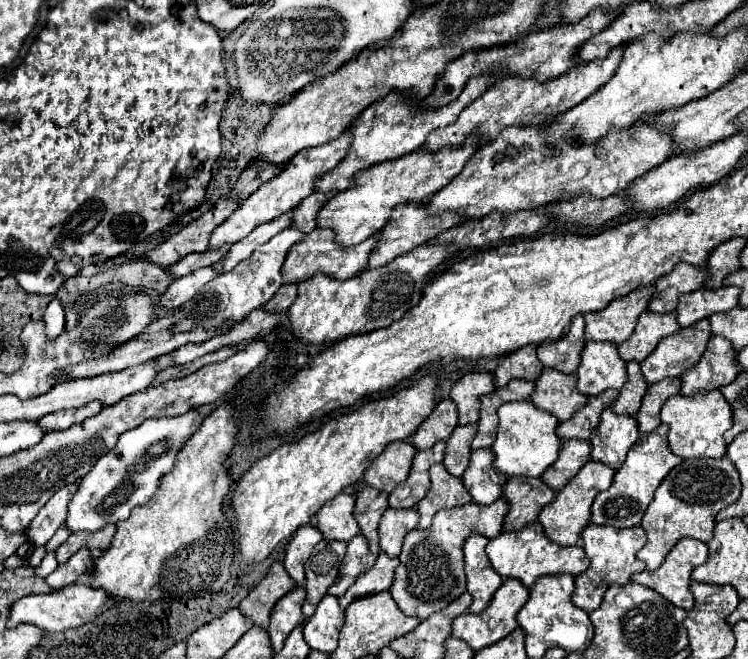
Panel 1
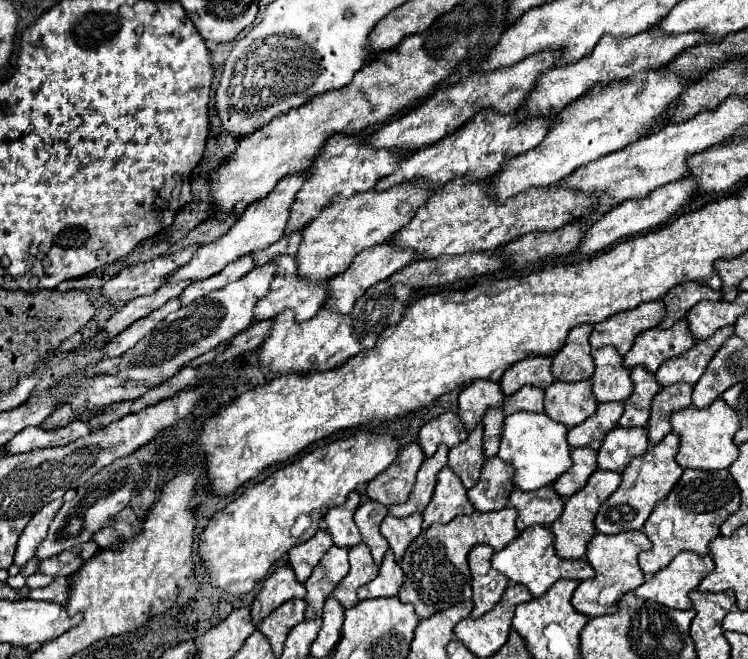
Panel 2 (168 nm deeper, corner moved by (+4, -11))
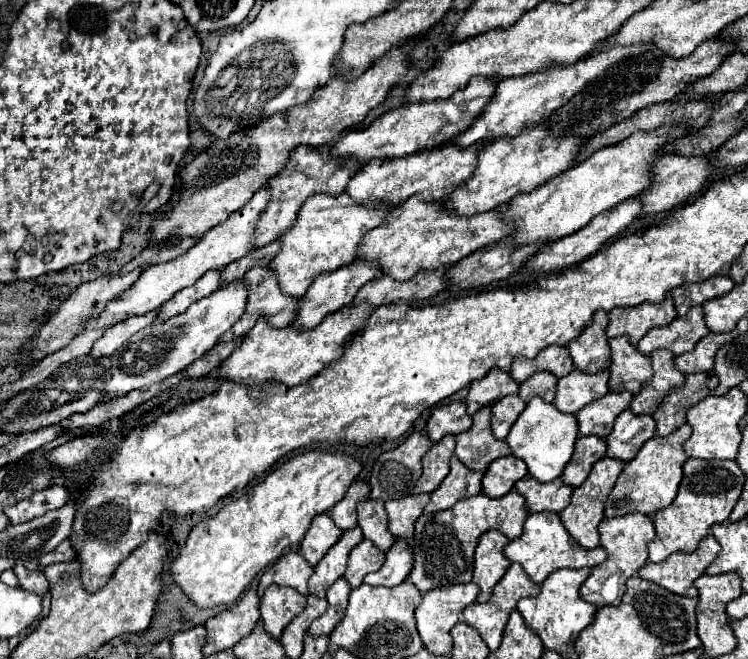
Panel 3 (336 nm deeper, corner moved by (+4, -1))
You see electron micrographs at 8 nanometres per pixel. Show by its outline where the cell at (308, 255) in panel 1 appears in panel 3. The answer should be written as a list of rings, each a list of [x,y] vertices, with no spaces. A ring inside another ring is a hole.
[[[254,266],[254,268],[250,268],[250,270],[244,274],[244,278],[246,278],[248,284],[250,284],[250,294],[248,294],[246,312],[244,312],[242,318],[226,332],[226,336],[222,336],[220,340],[234,340],[236,336],[246,334],[246,332],[256,324],[256,320],[258,320],[260,316],[264,316],[264,318],[270,322],[270,326],[274,326],[274,328],[284,328],[284,326],[290,326],[290,324],[294,322],[294,318],[296,318],[296,314],[298,314],[298,302],[300,302],[300,300],[298,300],[296,296],[284,294],[284,292],[280,290],[278,278],[276,278],[276,274],[274,274],[272,268],[268,268],[268,266]]]

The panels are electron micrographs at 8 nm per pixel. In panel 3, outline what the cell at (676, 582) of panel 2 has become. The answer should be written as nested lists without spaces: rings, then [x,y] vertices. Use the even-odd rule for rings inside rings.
[[[706,536],[694,552],[674,552],[664,562],[646,562],[638,572],[640,578],[654,582],[678,596],[694,594],[694,580],[718,558],[720,544],[714,536]]]

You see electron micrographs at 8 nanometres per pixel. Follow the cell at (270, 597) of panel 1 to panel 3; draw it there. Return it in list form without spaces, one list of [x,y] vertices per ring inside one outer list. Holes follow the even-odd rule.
[[[288,552],[278,562],[274,562],[268,572],[264,572],[258,584],[258,596],[262,596],[264,590],[272,584],[292,586],[304,596],[308,596],[308,578],[312,576],[312,572],[314,568],[298,552]]]

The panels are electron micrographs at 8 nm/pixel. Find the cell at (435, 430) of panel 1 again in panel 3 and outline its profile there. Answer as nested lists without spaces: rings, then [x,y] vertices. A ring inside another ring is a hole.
[[[450,402],[442,408],[436,408],[426,424],[426,434],[432,442],[442,440],[446,434],[460,434],[472,426],[472,418],[466,414],[464,402]]]

